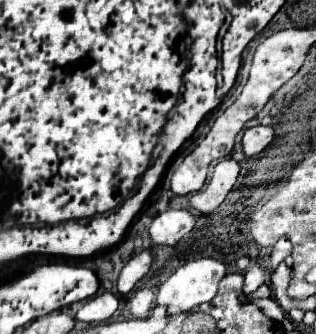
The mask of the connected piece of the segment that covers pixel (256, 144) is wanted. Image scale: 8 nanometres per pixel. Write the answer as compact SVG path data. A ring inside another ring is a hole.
M256 125L256 127L246 129L244 135L242 135L242 151L244 151L244 155L246 157L258 155L262 149L266 149L270 145L272 137L274 137L274 131L268 125Z

